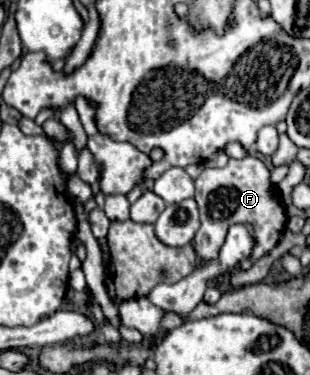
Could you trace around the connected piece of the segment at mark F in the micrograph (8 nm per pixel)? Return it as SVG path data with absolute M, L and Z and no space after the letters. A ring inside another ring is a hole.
M244 156L240 160L230 158L230 162L224 168L204 168L202 174L196 178L196 202L200 208L202 226L194 236L194 244L196 244L196 254L202 260L216 258L216 252L220 250L220 244L224 242L230 224L248 222L254 226L256 232L254 254L250 260L240 262L238 270L250 268L258 258L270 252L278 244L286 226L286 214L282 202L276 198L272 190L270 170L254 156Z

